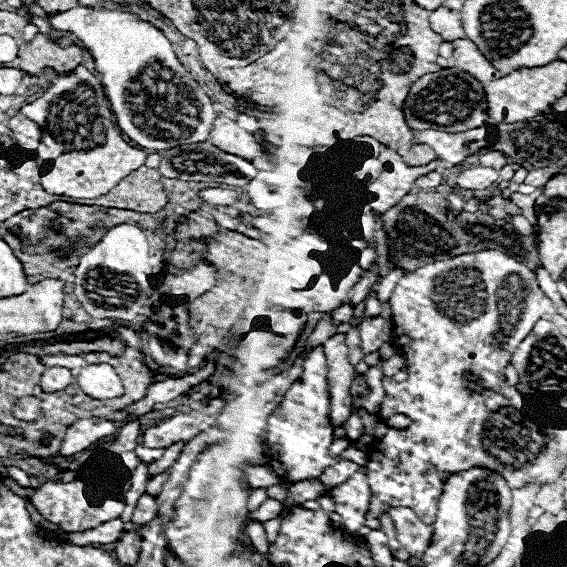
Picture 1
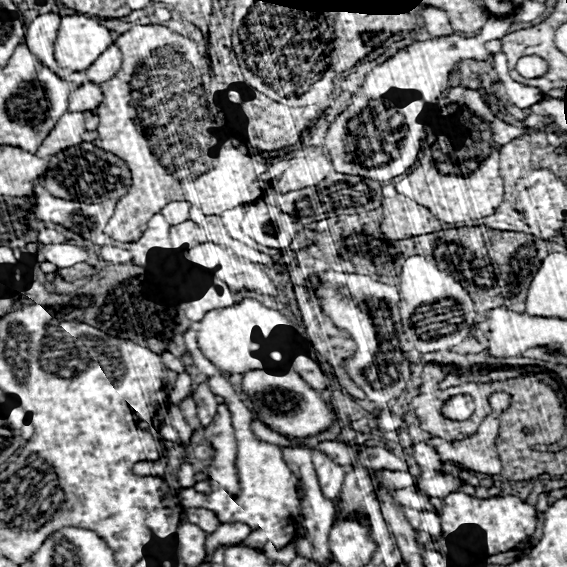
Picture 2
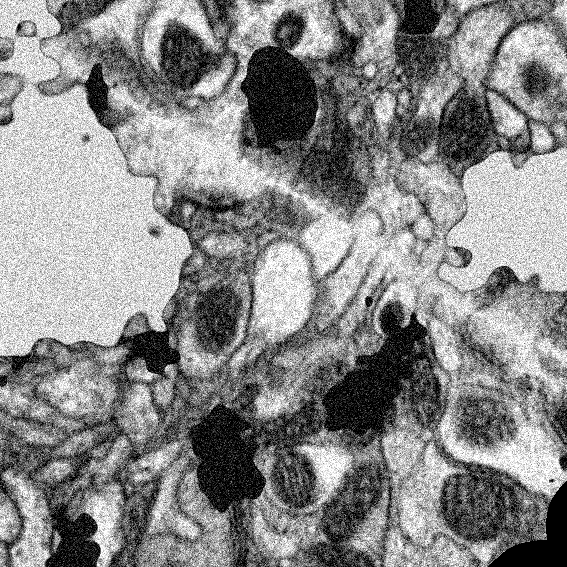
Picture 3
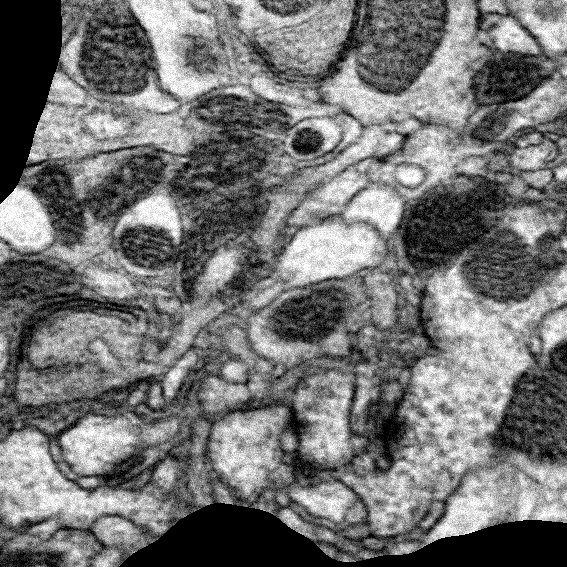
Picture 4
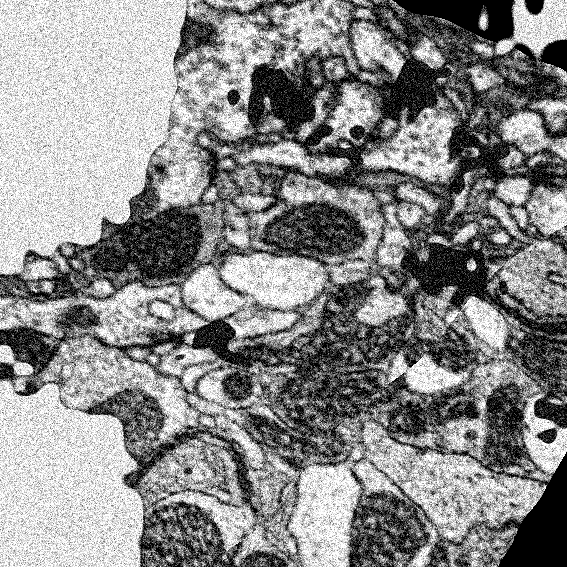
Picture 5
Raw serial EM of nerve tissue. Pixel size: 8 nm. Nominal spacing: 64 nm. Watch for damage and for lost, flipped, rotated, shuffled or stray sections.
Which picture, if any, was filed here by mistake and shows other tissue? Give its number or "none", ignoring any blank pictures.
none

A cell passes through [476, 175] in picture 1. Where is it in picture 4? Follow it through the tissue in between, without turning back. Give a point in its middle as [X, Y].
[532, 159]

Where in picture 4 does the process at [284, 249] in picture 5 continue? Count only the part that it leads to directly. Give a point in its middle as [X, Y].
[302, 323]

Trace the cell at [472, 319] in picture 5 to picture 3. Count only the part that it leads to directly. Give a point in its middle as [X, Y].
[280, 550]

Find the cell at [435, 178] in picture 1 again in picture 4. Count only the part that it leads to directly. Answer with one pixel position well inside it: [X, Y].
[471, 166]

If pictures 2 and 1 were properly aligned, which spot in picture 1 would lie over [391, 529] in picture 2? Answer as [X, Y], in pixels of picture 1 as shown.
[175, 499]

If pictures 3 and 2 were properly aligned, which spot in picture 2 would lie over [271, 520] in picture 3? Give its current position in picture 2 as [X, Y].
[479, 345]

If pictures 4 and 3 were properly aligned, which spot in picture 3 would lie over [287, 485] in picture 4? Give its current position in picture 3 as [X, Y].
[48, 346]

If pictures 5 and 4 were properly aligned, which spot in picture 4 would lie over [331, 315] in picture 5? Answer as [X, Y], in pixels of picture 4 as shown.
[256, 248]

